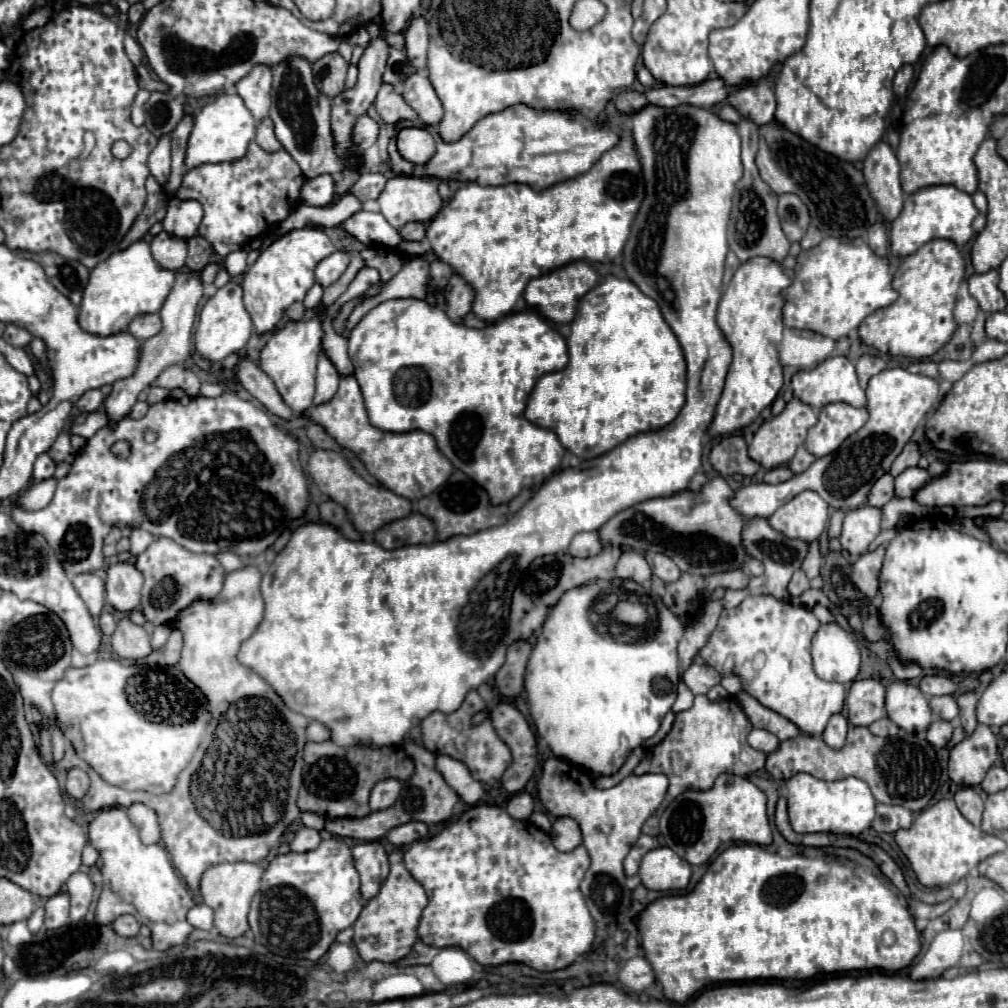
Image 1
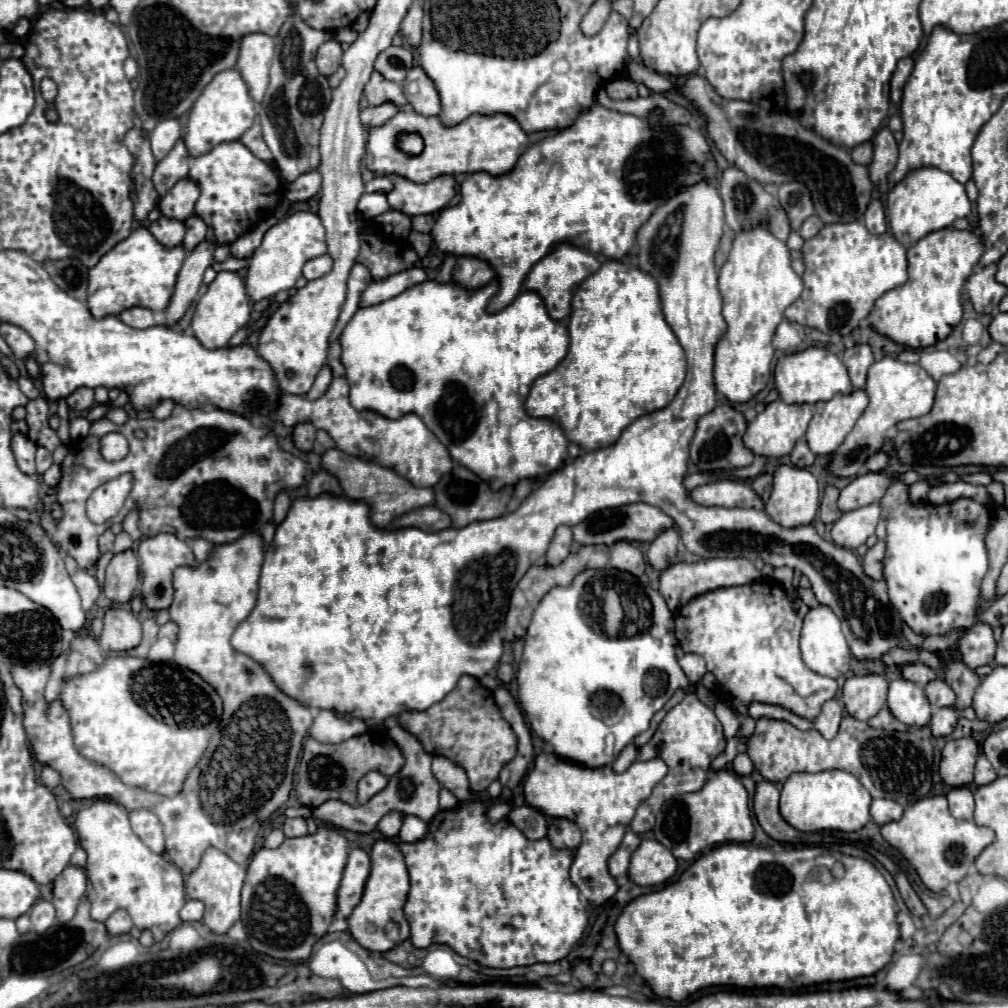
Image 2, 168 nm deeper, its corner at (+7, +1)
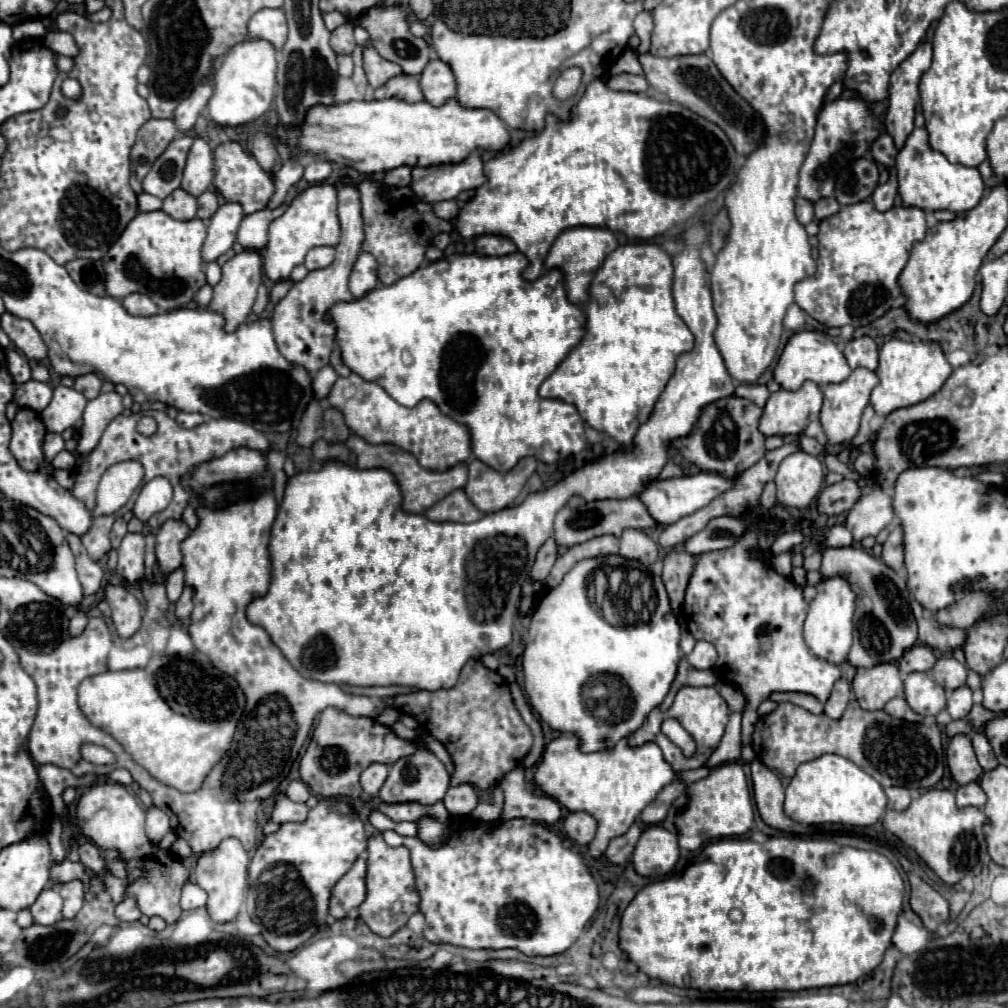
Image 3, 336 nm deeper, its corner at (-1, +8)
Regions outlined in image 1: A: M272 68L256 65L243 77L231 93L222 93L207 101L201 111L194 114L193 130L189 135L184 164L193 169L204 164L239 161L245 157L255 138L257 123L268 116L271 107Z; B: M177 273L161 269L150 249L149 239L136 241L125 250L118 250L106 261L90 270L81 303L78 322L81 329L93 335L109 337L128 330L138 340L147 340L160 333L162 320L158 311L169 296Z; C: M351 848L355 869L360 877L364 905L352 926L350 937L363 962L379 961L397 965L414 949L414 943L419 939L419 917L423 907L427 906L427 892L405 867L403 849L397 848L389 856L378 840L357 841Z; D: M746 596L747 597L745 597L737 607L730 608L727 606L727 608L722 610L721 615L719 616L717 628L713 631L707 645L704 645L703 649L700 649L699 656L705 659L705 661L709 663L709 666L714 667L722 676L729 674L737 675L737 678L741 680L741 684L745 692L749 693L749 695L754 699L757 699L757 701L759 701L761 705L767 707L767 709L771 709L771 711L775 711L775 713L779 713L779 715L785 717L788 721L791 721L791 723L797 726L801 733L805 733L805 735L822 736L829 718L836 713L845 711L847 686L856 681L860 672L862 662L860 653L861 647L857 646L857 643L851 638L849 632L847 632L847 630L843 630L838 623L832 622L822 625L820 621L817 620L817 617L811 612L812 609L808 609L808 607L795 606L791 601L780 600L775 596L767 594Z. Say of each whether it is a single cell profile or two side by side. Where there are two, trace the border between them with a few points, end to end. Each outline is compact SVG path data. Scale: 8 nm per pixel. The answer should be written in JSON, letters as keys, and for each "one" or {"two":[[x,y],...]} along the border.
{"A":{"two":[[233,90],[242,99],[242,102],[256,123]]},"B":{"two":[[157,313],[139,314],[128,325],[128,329]]},"C":{"two":[[389,856],[387,876],[377,892],[371,898],[364,900]]},"D":{"two":[[821,624],[812,636],[810,651],[812,668],[825,680],[841,682],[847,685]]}}

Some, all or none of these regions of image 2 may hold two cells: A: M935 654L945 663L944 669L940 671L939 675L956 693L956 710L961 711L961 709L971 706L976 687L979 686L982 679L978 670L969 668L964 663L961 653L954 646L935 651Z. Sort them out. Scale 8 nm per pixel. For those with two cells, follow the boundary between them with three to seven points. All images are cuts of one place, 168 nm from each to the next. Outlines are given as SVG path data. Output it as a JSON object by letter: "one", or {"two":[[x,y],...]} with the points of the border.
{"A":"one"}

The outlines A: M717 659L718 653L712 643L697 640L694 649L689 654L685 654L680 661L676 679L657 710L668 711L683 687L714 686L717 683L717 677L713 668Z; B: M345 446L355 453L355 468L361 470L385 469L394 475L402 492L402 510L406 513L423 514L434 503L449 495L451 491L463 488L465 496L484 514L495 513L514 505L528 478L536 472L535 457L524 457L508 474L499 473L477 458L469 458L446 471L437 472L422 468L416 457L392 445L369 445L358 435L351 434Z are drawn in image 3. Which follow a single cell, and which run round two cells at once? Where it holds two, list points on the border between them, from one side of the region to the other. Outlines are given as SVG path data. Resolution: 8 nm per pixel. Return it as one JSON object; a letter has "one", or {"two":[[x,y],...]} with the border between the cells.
{"A":{"two":[[685,657],[694,668],[712,670]]},"B":{"two":[[467,462],[467,476],[463,488]]}}

